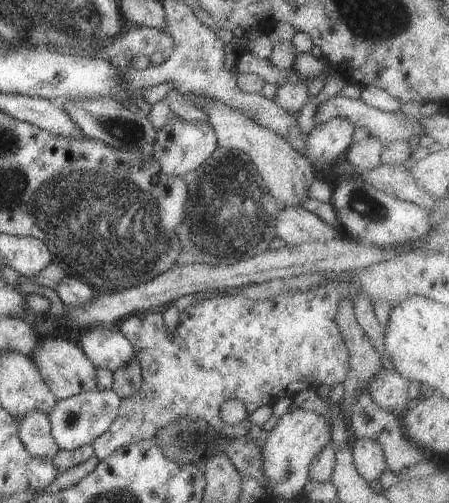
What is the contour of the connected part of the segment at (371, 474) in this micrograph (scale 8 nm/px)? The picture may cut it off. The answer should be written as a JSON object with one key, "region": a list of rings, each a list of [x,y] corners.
{"region":[[[355,438],[351,451],[356,470],[366,482],[380,479],[382,472],[387,469],[387,461],[380,442],[372,438]]]}

